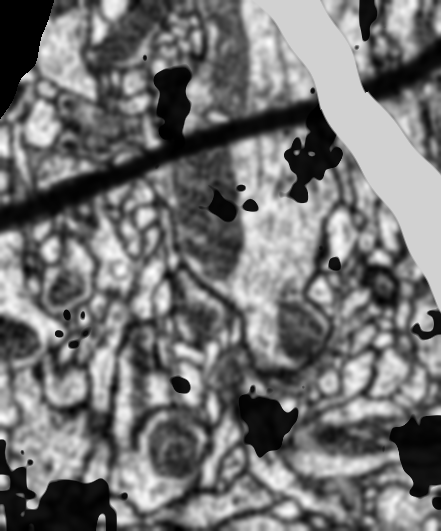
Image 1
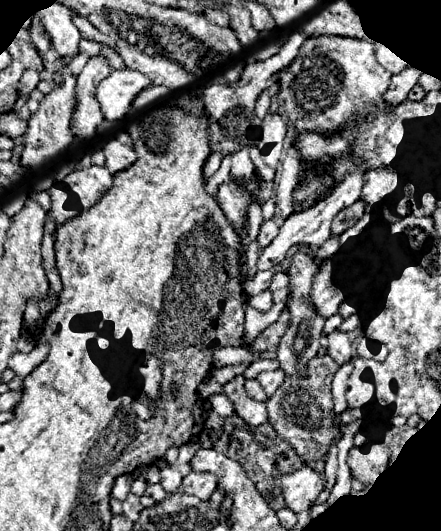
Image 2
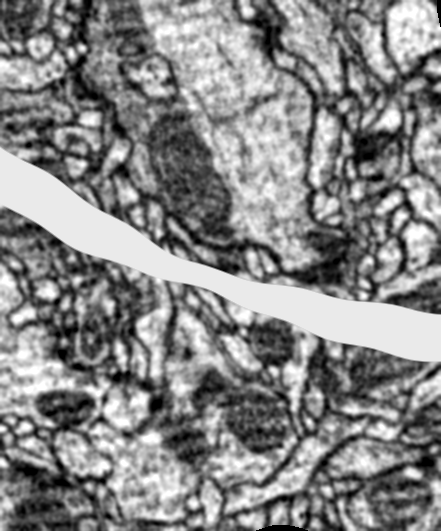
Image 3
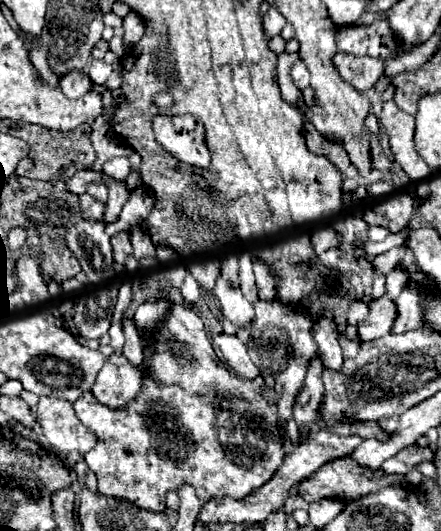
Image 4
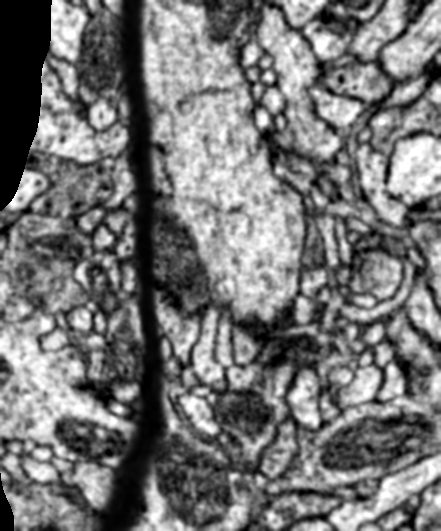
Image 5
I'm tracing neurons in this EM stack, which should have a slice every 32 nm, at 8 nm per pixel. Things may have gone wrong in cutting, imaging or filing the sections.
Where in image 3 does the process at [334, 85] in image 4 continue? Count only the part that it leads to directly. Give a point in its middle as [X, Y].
[307, 28]

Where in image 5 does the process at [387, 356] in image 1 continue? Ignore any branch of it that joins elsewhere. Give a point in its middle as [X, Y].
[395, 384]

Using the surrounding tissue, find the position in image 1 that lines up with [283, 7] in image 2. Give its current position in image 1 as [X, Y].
[272, 530]

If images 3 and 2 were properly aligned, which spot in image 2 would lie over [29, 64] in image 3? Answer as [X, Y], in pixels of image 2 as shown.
[222, 485]

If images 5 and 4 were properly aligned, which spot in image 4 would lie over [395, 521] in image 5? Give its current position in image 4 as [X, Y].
[414, 456]

